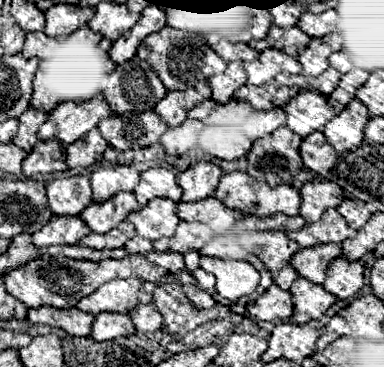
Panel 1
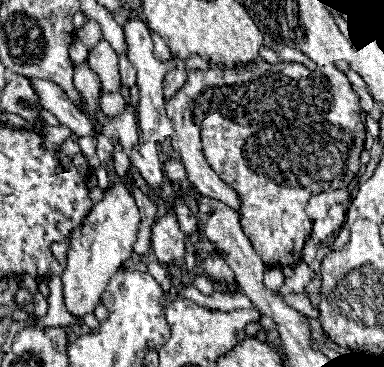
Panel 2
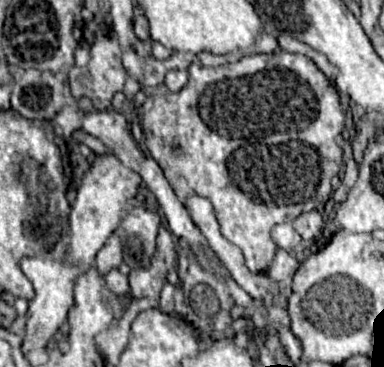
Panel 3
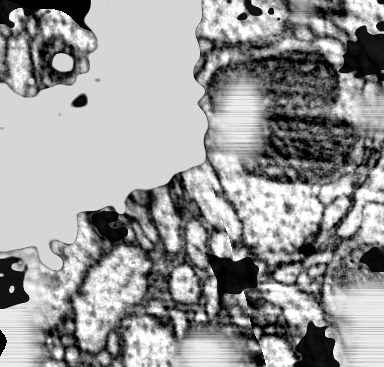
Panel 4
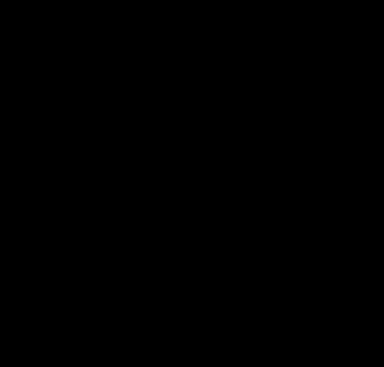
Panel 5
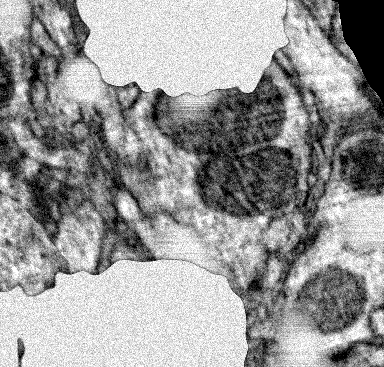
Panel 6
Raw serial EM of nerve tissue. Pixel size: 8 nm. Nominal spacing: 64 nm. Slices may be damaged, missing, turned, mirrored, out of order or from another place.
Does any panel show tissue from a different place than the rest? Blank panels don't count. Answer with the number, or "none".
1

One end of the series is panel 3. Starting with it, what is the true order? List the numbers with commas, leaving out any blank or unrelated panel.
3, 6, 2, 4

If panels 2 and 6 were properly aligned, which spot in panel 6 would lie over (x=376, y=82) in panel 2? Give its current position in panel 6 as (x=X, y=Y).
(x=327, y=98)

